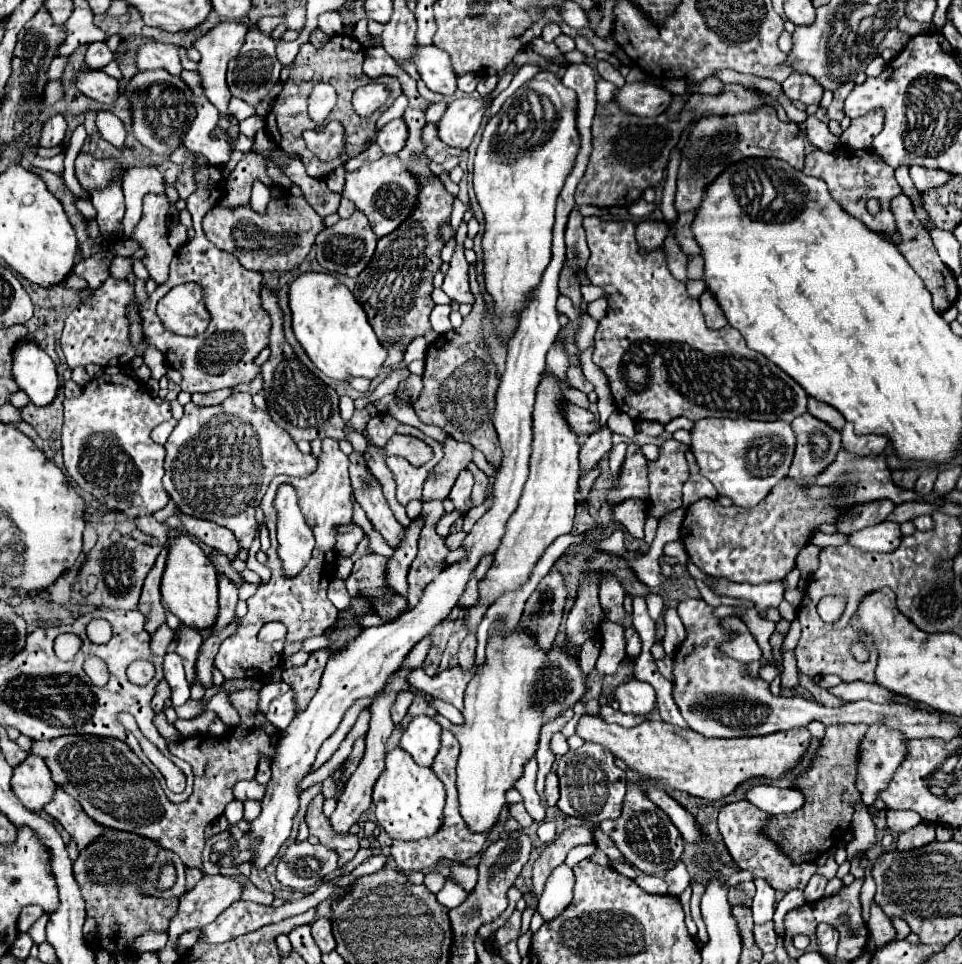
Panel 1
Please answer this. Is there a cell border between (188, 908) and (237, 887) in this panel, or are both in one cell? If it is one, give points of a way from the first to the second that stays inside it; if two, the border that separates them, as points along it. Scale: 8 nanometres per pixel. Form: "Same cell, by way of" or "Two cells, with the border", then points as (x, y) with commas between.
Same cell, by way of (185, 902)

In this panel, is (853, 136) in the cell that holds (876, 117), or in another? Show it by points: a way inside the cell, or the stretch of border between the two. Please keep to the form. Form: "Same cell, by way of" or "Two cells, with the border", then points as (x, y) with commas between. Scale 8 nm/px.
Same cell, by way of (859, 126)

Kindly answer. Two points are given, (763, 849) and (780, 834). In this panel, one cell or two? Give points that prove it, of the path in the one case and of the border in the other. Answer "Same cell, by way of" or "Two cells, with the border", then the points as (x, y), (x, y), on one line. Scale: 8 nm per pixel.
Two cells, with the border (763, 824), (762, 833), (770, 841), (773, 841), (774, 845), (777, 845), (778, 849), (781, 849), (781, 852), (783, 854), (786, 854), (786, 856)

